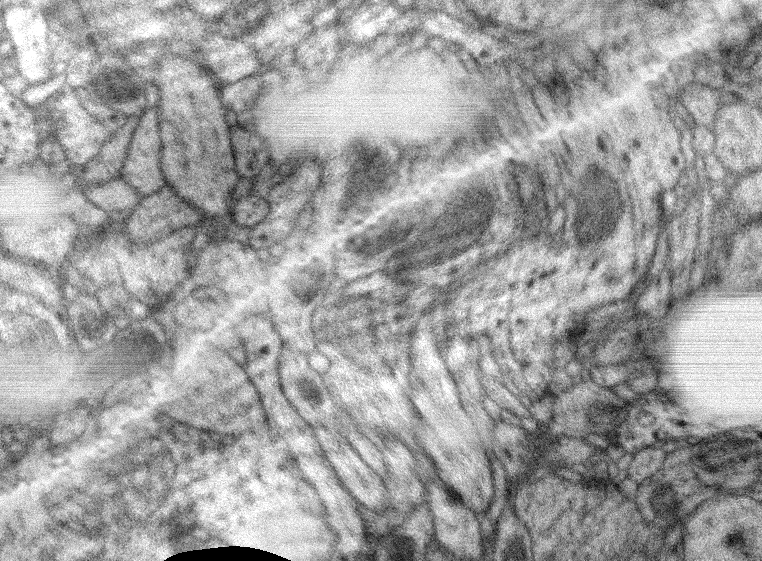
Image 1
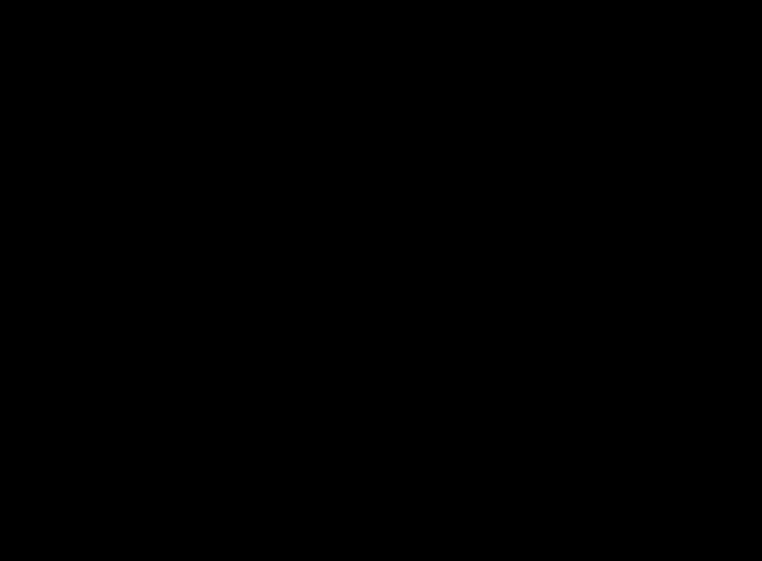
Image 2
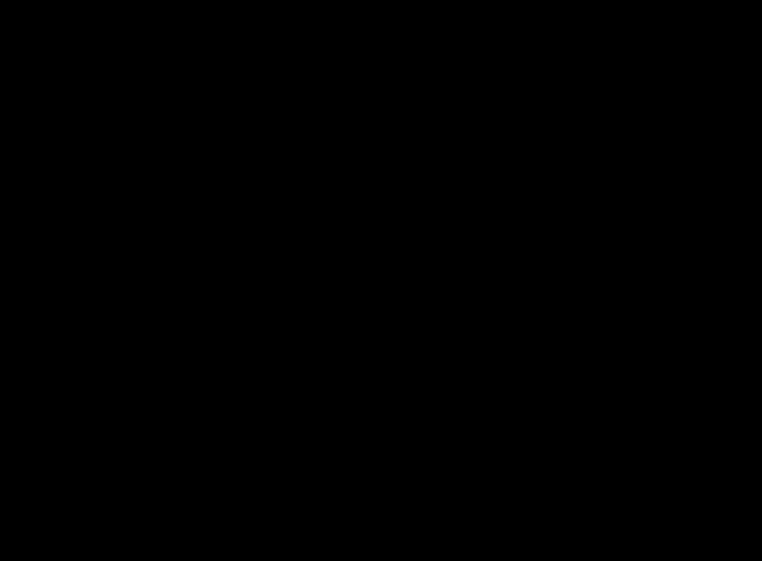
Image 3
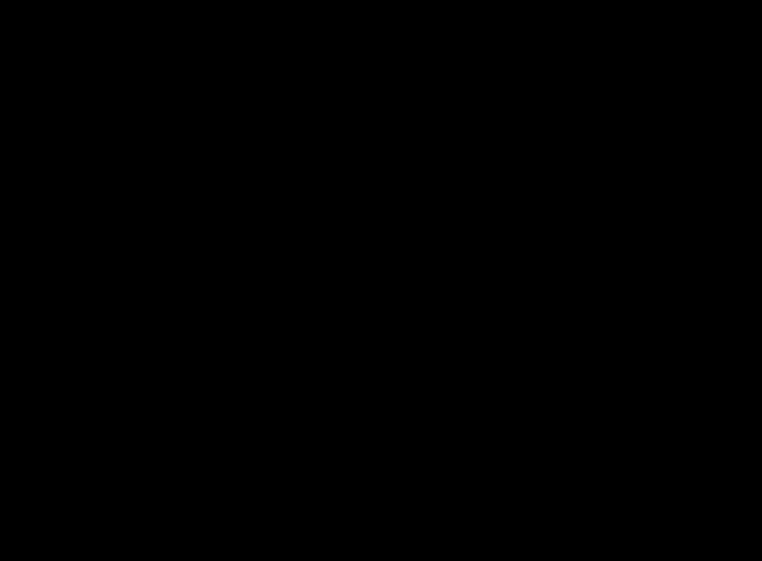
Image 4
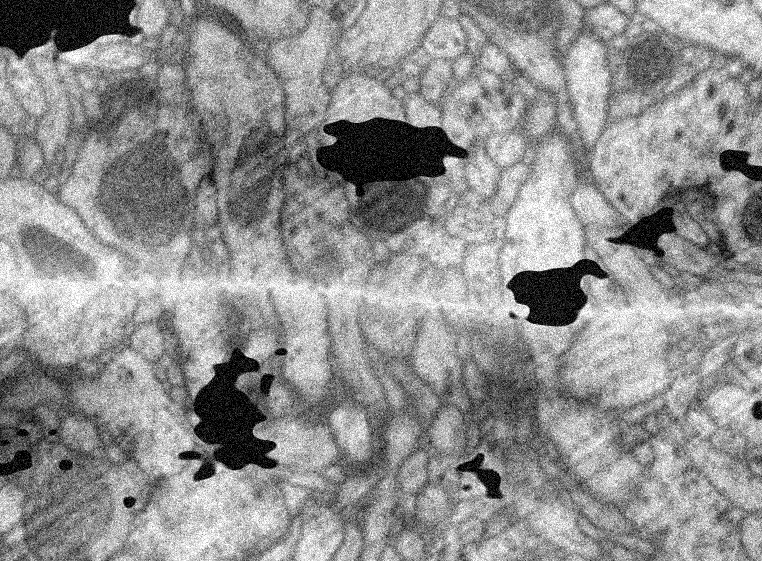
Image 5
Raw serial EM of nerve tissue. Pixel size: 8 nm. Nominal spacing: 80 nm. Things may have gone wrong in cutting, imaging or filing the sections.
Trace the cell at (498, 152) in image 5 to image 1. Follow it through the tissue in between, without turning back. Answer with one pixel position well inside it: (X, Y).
(251, 153)

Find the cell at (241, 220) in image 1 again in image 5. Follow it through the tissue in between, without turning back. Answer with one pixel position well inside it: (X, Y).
(510, 179)

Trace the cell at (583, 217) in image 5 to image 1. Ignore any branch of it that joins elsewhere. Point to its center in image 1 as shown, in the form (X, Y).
(119, 195)

